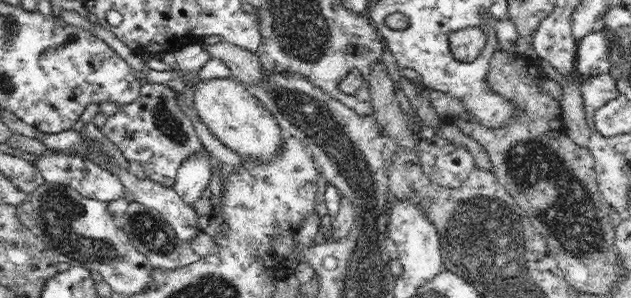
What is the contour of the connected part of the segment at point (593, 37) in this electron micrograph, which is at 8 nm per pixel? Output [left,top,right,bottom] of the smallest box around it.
[576,29,611,76]

